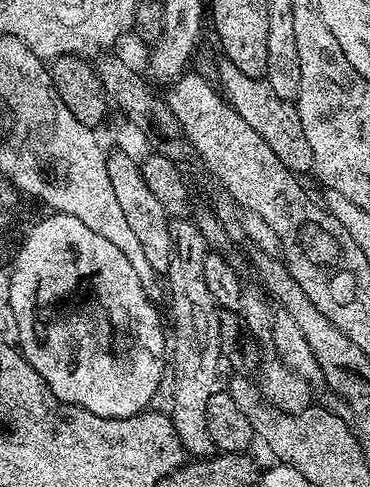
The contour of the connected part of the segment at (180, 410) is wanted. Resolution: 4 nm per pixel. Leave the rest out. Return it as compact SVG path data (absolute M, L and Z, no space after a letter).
M174 219L170 222L170 230L172 231L172 243L174 244L174 250L170 256L170 266L168 271L164 274L165 284L168 286L168 297L170 293L170 313L174 316L174 333L172 329L172 369L174 365L174 394L170 397L170 406L168 406L168 412L172 423L176 427L176 435L180 435L180 443L185 447L187 454L194 459L205 459L215 456L216 450L212 443L212 435L208 431L208 419L206 418L206 412L208 411L208 399L212 399L212 395L219 388L218 385L218 372L224 369L224 358L222 355L222 348L220 347L220 310L216 299L212 299L212 291L208 291L208 283L204 283L204 259L208 252L208 242L206 237L198 230L197 224L190 219Z

